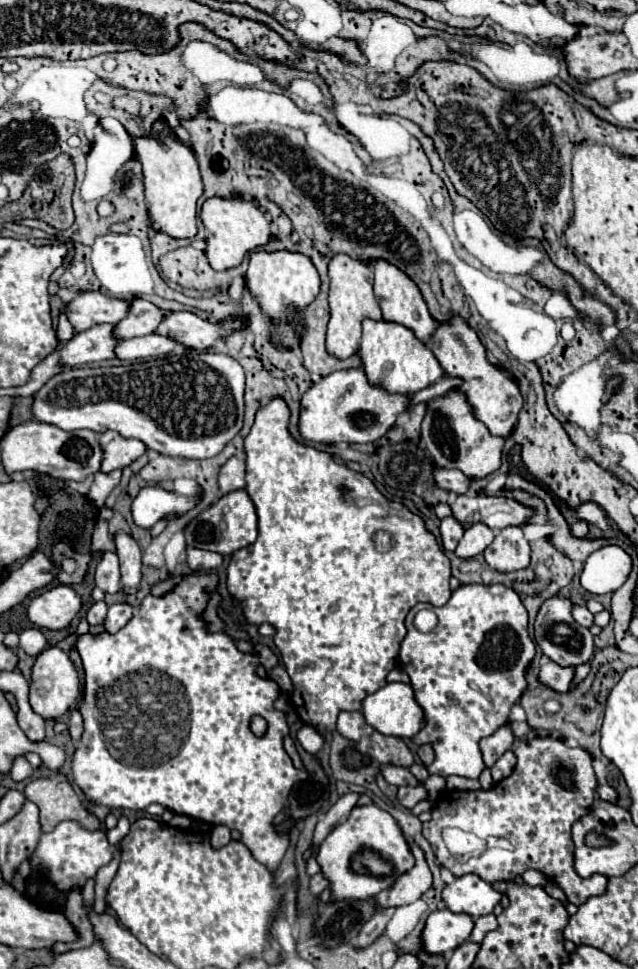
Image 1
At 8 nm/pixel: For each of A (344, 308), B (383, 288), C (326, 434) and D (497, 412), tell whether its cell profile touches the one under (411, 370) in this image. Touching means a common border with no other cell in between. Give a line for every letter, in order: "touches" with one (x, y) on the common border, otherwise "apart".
A: touches (361, 329)
B: touches (405, 327)
C: touches (380, 386)
D: touches (438, 363)

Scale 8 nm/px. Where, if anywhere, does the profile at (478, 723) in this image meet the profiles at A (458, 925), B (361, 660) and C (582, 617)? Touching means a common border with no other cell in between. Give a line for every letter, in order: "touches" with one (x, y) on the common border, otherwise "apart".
A: apart
B: touches (406, 616)
C: apart

